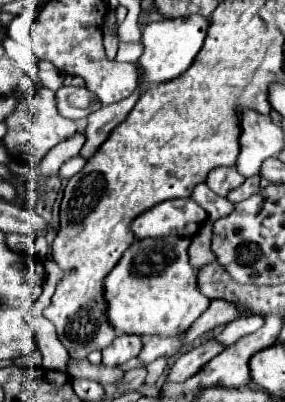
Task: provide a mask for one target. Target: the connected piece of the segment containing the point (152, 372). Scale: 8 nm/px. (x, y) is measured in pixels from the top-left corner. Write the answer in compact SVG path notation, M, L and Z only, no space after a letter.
M157 359L157 361L149 363L149 365L147 365L147 377L145 377L145 385L155 385L155 383L157 383L157 379L161 377L161 373L165 371L167 363L169 363L169 359Z

